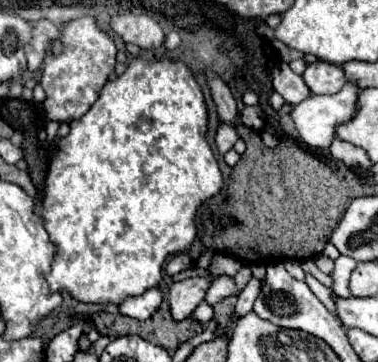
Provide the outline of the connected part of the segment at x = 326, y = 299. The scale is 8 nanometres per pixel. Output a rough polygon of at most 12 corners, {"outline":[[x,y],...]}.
{"outline":[[313,275],[305,277],[315,297],[337,317],[331,289]]}

